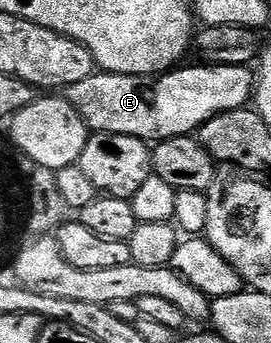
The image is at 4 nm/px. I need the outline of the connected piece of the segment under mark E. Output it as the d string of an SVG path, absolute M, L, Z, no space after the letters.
M182 65L180 68L167 70L164 74L94 72L91 76L87 76L87 80L79 80L79 84L64 87L63 97L65 101L72 104L75 112L79 112L79 116L93 134L135 136L150 144L172 138L193 136L200 131L203 124L207 124L207 120L211 120L223 112L246 109L255 94L255 74L249 66L196 65Z

